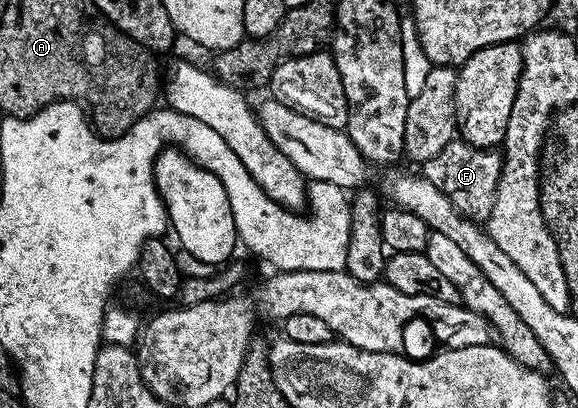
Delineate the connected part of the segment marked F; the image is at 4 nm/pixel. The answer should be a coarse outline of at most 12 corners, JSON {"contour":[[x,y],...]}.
{"contour":[[454,140],[420,173],[464,218],[488,223],[503,158]]}

